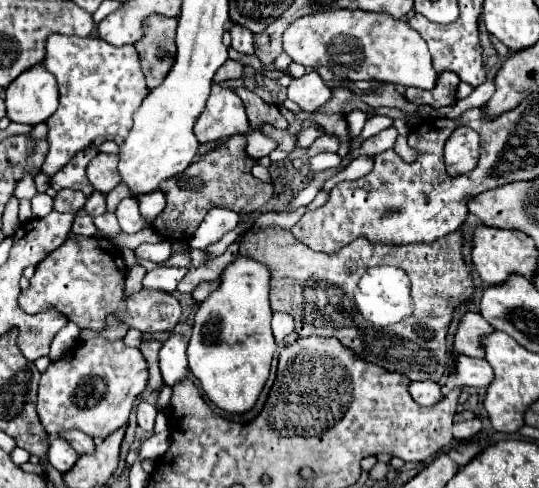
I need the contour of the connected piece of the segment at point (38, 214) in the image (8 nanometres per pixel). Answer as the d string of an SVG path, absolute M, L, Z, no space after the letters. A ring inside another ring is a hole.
M36 194L30 202L32 202L34 218L42 218L42 216L50 214L52 212L52 206L54 206L54 200L48 194Z

